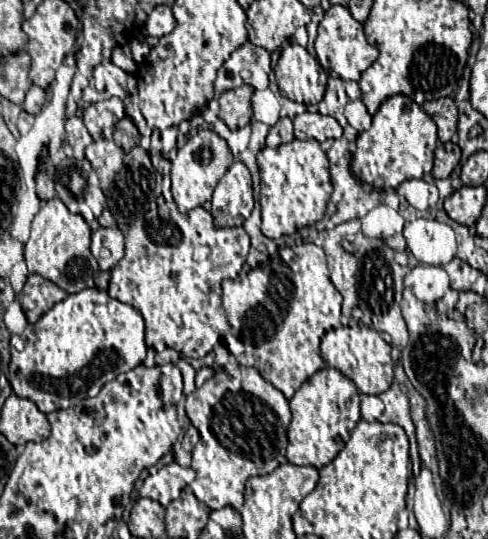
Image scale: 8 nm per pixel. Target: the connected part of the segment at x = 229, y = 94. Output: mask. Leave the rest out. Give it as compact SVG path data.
M242 85L236 89L228 89L218 97L218 101L220 101L218 117L228 125L229 129L240 129L246 123L250 123L252 93L254 93L254 89L250 89L250 85Z

